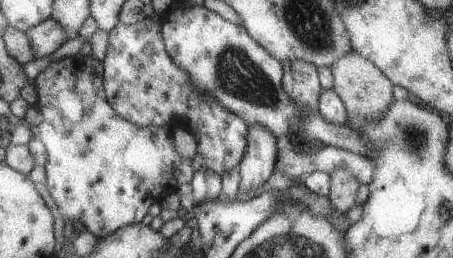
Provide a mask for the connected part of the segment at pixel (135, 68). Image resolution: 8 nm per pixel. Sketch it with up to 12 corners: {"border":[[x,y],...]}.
{"border":[[161,21],[108,32],[104,95],[137,127],[187,123],[223,177],[247,125],[173,63]]}

